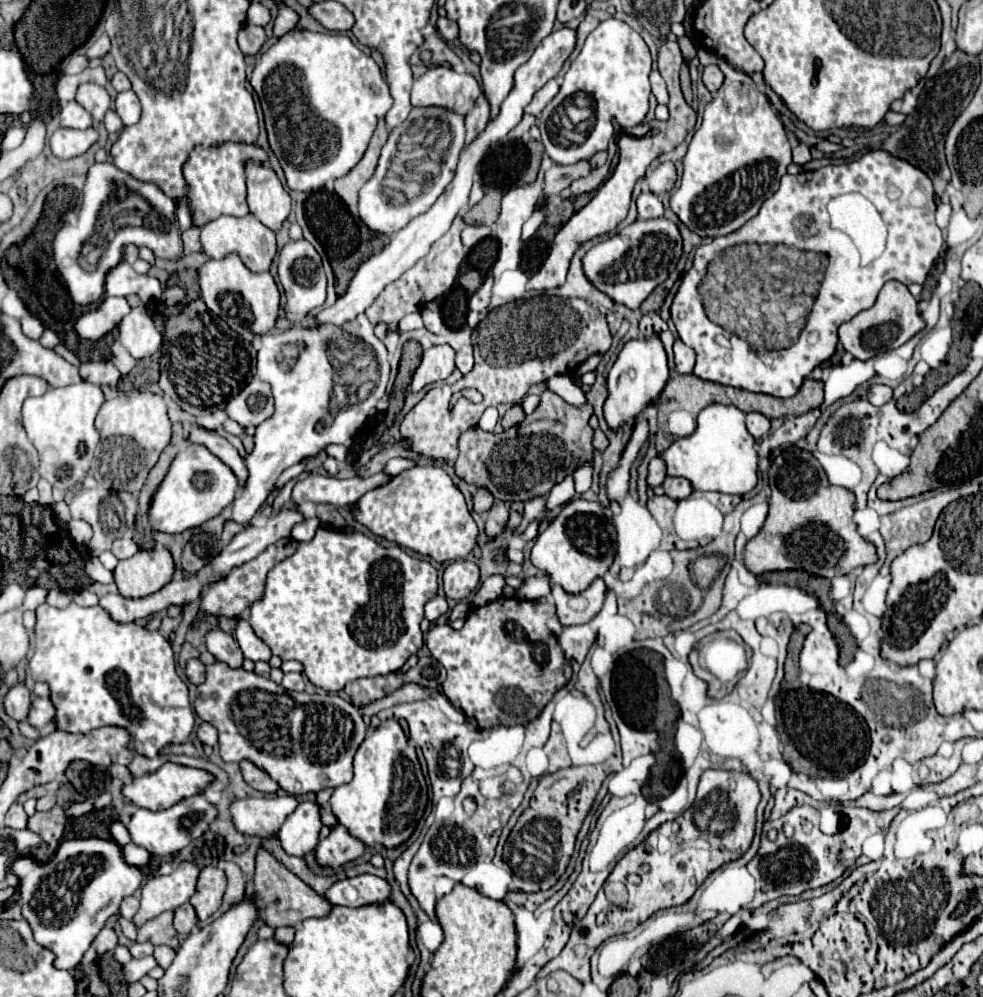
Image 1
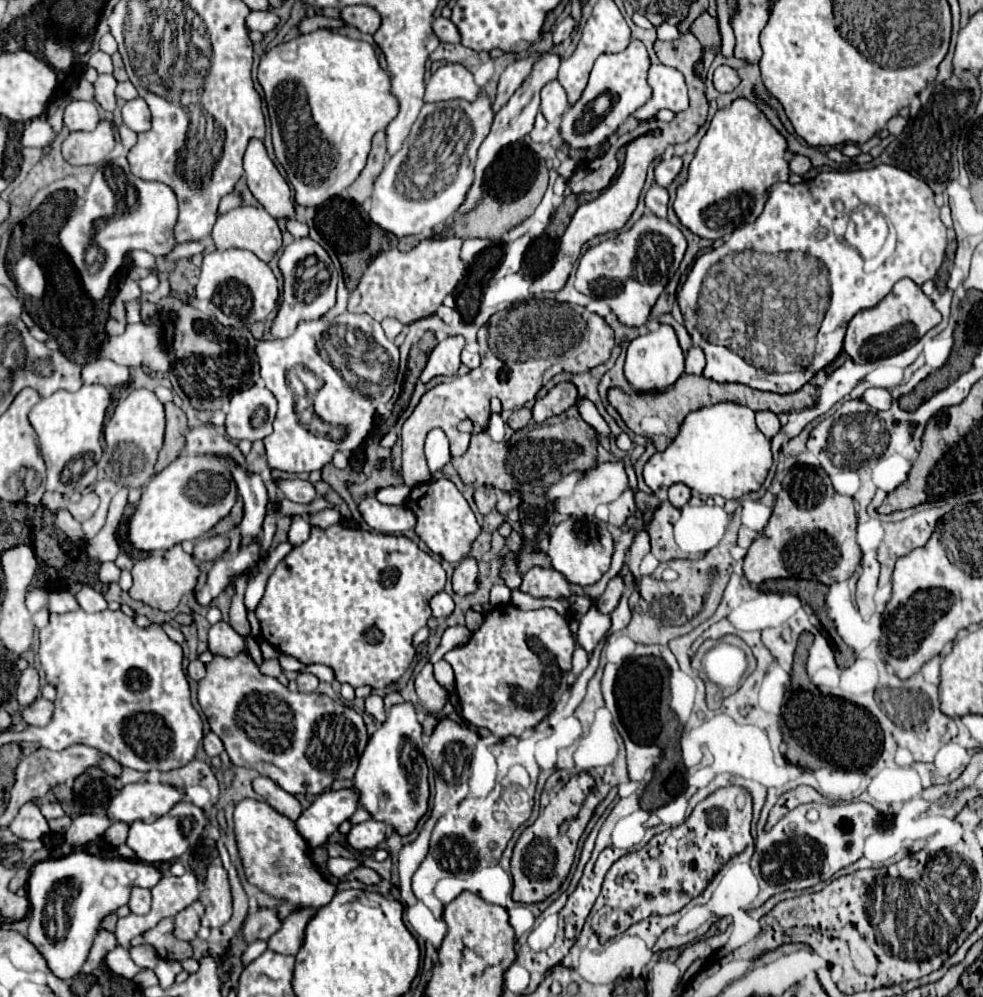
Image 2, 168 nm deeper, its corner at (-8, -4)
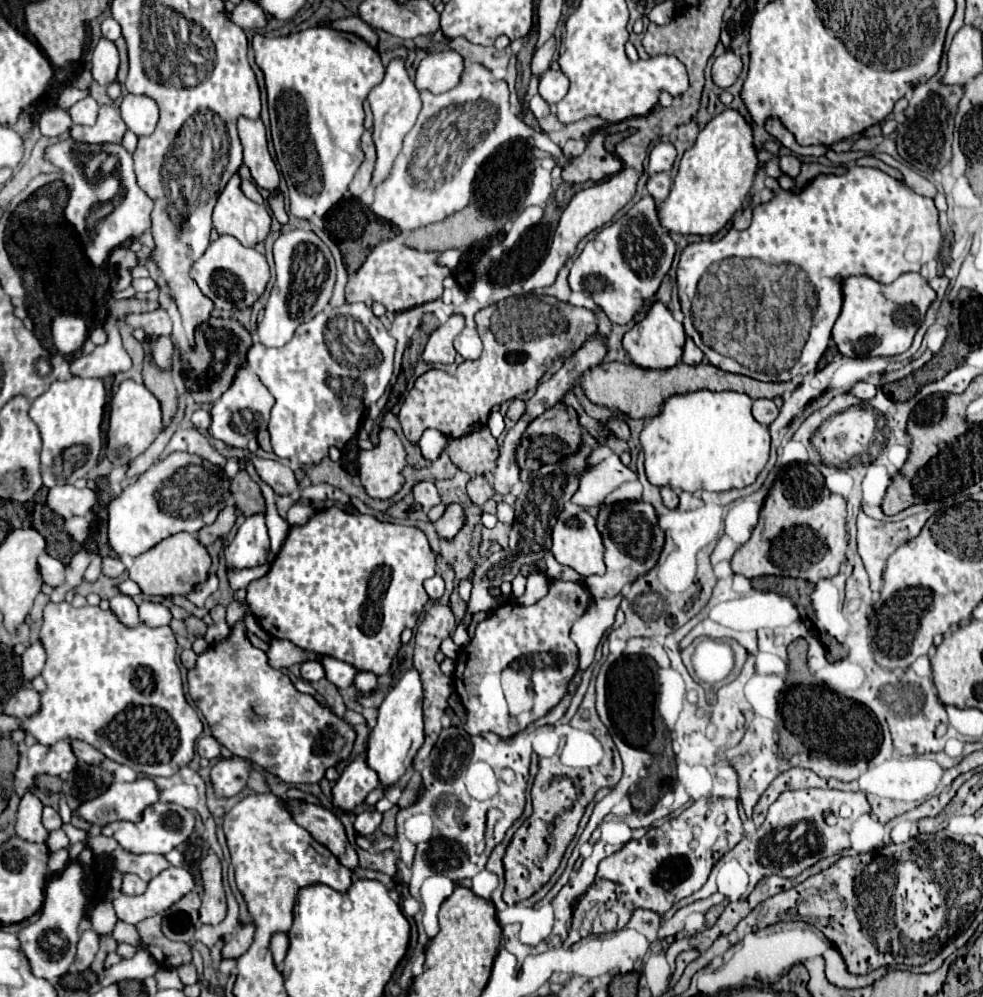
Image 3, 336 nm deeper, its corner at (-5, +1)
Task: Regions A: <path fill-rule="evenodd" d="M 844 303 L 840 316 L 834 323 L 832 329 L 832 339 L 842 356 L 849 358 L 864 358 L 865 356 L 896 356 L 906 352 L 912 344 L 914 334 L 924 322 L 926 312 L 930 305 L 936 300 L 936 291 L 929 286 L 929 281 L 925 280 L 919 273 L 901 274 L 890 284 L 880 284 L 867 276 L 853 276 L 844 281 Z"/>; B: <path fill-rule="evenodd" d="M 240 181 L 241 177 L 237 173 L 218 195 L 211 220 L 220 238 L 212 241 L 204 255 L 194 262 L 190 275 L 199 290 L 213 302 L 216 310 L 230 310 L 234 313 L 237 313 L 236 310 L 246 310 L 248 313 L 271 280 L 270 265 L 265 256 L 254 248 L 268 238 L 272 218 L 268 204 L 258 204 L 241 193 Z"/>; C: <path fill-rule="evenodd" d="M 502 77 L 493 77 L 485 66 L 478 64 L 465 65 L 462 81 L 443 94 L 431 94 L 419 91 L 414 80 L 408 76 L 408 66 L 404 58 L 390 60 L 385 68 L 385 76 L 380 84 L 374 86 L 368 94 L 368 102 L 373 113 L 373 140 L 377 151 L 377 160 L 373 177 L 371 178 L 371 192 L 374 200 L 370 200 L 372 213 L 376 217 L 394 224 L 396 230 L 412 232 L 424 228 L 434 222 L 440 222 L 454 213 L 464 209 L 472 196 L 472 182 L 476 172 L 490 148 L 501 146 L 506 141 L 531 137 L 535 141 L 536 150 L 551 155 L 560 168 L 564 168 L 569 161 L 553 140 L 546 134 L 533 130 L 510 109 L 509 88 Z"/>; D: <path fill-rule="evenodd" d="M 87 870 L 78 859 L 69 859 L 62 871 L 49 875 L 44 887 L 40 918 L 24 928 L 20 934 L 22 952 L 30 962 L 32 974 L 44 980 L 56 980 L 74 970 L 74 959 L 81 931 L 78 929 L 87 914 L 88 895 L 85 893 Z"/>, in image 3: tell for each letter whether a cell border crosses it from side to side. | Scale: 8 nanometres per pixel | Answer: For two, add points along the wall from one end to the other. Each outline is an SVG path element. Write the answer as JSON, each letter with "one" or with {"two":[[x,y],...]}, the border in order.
{"A":"one","B":{"two":[[220,235],[233,235],[243,245],[253,248]]},"C":{"two":[[420,91],[421,107],[413,126],[402,139],[389,173],[371,188]]},"D":"one"}

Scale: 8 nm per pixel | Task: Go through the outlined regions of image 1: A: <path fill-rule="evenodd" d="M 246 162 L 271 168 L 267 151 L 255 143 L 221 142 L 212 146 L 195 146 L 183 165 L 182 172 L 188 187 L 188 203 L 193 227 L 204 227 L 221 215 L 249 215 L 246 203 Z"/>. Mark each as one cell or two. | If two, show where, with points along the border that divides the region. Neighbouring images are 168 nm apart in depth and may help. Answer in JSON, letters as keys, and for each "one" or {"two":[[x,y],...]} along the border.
{"A":"one"}

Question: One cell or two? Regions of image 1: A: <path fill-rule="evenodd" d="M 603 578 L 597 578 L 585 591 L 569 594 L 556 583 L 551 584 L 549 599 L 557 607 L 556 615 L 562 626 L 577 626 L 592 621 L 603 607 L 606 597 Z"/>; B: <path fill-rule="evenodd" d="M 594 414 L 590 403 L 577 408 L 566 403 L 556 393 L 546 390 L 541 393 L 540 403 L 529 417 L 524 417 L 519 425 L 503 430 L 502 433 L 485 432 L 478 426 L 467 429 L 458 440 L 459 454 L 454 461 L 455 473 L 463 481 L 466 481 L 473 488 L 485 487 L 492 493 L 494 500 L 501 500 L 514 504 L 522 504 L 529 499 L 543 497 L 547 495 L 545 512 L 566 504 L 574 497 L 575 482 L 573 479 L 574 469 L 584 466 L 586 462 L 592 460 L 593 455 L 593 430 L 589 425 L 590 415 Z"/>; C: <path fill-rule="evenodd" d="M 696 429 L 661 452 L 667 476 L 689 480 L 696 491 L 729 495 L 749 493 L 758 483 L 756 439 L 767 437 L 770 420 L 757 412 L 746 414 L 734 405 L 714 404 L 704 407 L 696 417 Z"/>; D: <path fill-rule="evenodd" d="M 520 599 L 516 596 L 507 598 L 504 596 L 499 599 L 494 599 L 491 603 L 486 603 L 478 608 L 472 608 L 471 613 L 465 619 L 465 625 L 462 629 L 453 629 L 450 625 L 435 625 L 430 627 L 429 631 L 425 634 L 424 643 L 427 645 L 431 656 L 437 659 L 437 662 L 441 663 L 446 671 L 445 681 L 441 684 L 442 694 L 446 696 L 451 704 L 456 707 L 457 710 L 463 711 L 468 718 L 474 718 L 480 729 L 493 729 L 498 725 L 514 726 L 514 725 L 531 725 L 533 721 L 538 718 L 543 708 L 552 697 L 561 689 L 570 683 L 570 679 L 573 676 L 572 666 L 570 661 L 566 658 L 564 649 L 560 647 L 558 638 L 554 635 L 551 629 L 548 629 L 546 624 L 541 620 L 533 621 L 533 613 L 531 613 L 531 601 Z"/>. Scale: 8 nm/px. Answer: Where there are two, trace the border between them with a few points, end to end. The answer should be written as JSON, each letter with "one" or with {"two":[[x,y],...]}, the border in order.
{"A":"one","B":{"two":[[570,473],[559,481],[547,495]]},"C":{"two":[[746,414],[746,429],[755,439]]},"D":"one"}

